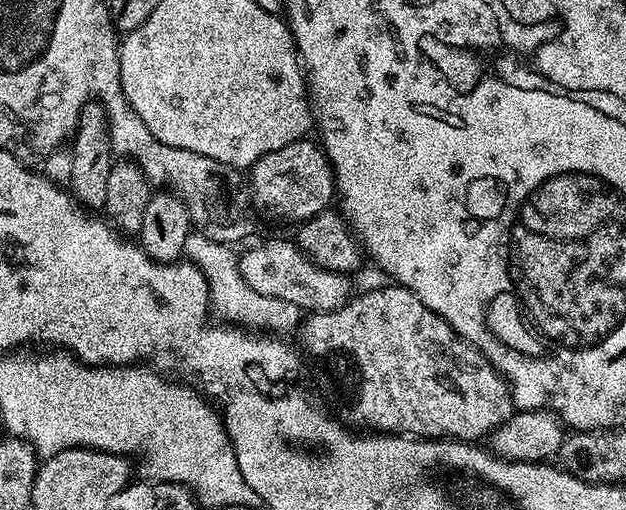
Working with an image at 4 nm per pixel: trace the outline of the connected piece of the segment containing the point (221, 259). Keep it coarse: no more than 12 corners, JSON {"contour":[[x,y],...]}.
{"contour":[[185,237],[183,259],[202,271],[212,312],[244,329],[283,333],[301,312],[245,283],[236,252]]}

